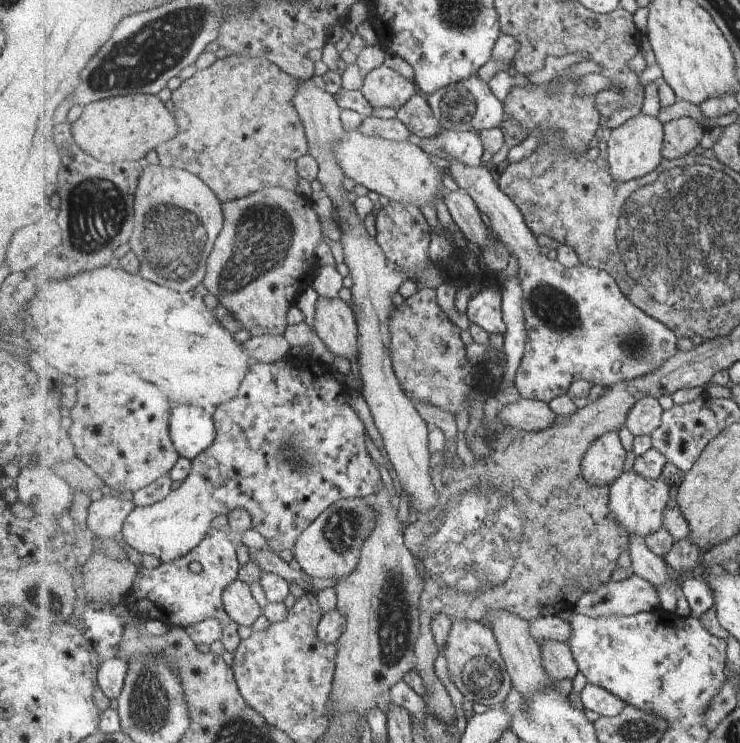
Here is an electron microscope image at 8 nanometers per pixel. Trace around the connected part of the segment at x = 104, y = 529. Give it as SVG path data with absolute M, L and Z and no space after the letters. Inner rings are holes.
M111 493L99 501L88 503L88 508L91 516L88 516L85 525L91 526L102 538L117 540L136 505L131 495Z

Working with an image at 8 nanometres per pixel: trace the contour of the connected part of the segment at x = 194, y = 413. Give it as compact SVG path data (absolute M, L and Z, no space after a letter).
M177 405L170 417L170 434L179 455L192 462L216 442L218 428L213 412L199 406Z

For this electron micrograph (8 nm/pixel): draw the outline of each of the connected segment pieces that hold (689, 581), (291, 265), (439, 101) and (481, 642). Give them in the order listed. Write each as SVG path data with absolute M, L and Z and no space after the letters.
M686 576L681 584L682 592L690 604L690 616L701 619L714 608L714 593L705 576Z
M267 187L246 198L222 203L221 210L223 234L206 257L202 284L218 299L219 306L227 308L251 336L268 333L281 335L287 330L288 311L313 282L316 268L320 267L315 250L322 241L326 241L322 216L315 211L311 198L282 187Z
M477 75L467 80L461 80L454 85L444 86L441 90L437 90L433 94L427 95L427 102L435 114L435 118L441 122L446 130L471 130L483 133L493 128L498 128L507 115L504 110L504 102L495 98L487 84L483 80L479 80Z
M453 621L448 644L441 652L447 661L452 682L466 700L487 707L503 705L507 701L513 688L512 679L506 659L502 658L498 640L491 628L478 621Z

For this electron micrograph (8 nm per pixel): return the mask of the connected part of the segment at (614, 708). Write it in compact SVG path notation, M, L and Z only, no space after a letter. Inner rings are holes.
M592 683L585 686L581 697L585 709L605 717L617 717L628 705L631 705L613 692Z

